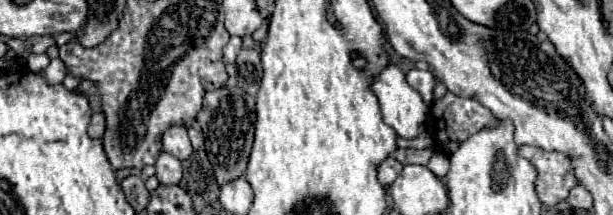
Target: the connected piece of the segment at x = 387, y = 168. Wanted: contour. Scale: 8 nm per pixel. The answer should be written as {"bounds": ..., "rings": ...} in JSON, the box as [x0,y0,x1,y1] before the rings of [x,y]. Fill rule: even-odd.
{"bounds":[379,157,403,187],"rings":[[[387,157],[381,165],[379,165],[379,181],[381,181],[381,185],[385,185],[385,187],[389,187],[395,179],[397,179],[397,175],[401,173],[401,169],[403,169],[403,165],[397,161],[397,159],[393,159],[393,157]]]}

